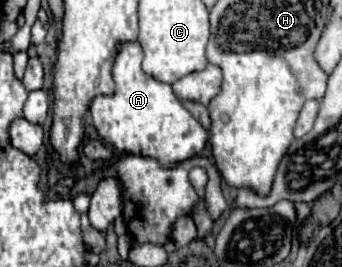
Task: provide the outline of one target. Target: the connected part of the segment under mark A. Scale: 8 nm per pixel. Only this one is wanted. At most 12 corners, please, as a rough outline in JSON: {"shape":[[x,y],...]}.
{"shape":[[139,43],[91,103],[117,151],[175,167],[209,139],[171,85],[141,69]]}

